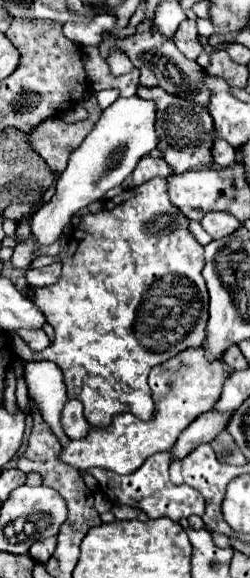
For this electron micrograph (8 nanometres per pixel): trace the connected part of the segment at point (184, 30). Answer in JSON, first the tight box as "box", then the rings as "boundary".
{"box":[172,18,202,58],"boundary":[[[186,18],[180,26],[178,32],[174,34],[172,42],[178,46],[178,50],[188,56],[188,58],[196,58],[202,52],[202,44],[198,42],[198,28],[196,28],[196,20]]]}

